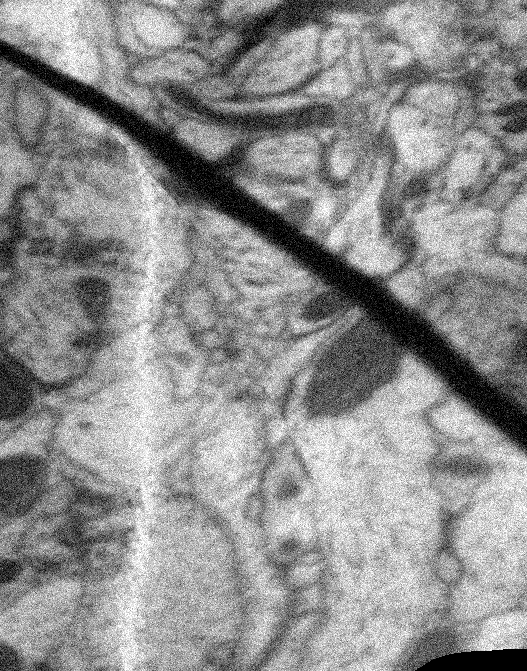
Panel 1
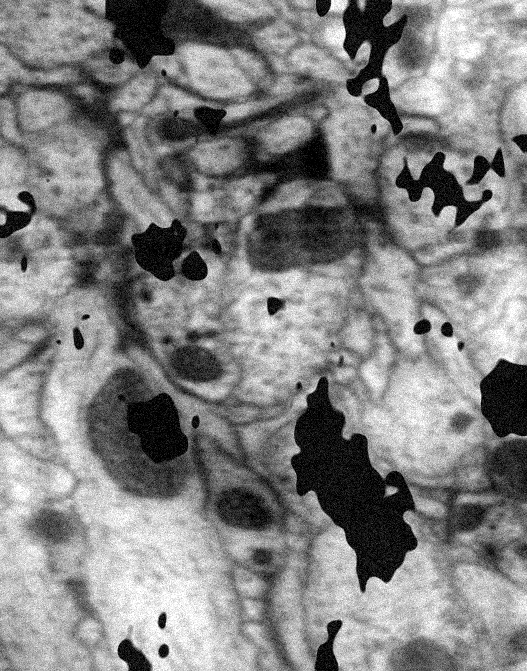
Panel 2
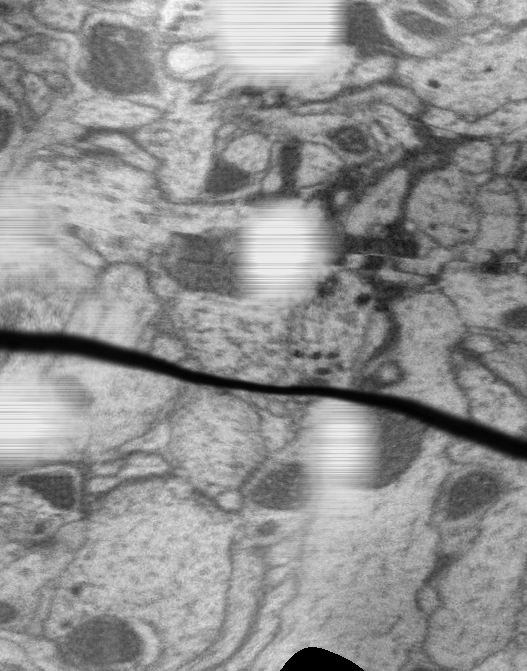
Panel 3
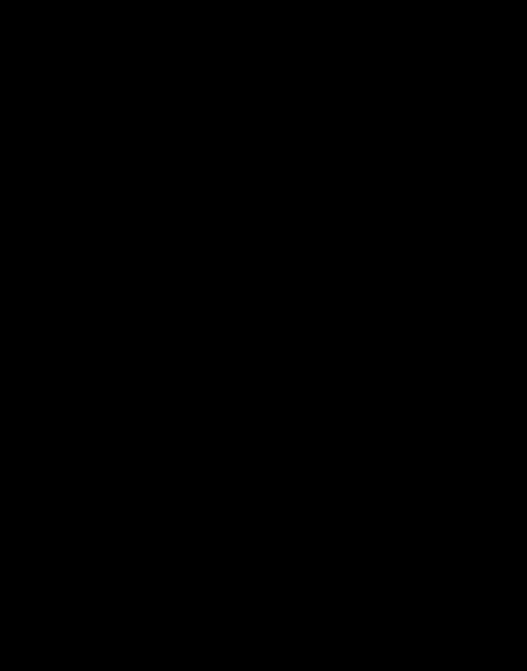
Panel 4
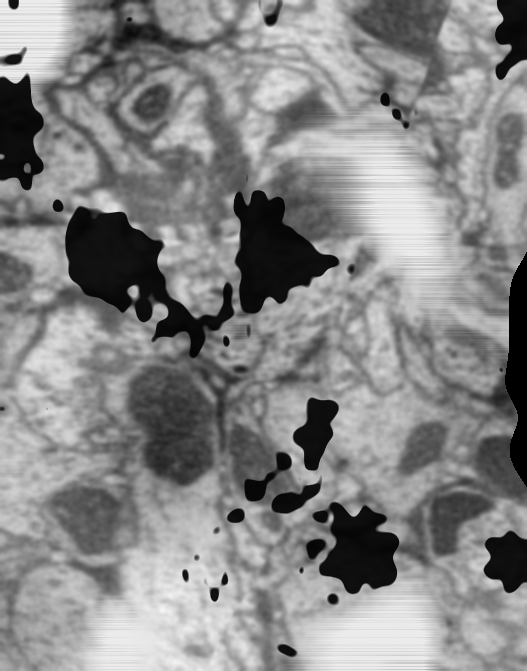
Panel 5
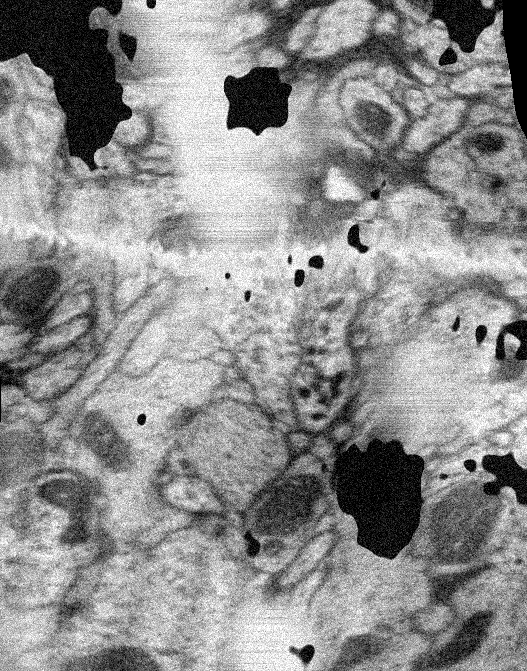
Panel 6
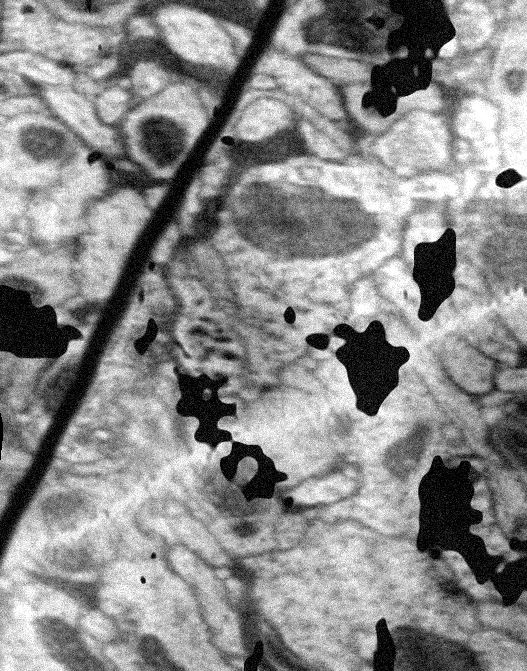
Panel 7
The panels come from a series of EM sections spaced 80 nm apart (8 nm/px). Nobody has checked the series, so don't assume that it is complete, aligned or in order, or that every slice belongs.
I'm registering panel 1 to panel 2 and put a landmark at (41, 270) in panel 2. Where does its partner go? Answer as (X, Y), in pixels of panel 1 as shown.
(443, 223)

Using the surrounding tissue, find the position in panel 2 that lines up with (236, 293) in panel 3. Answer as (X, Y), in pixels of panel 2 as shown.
(281, 267)

